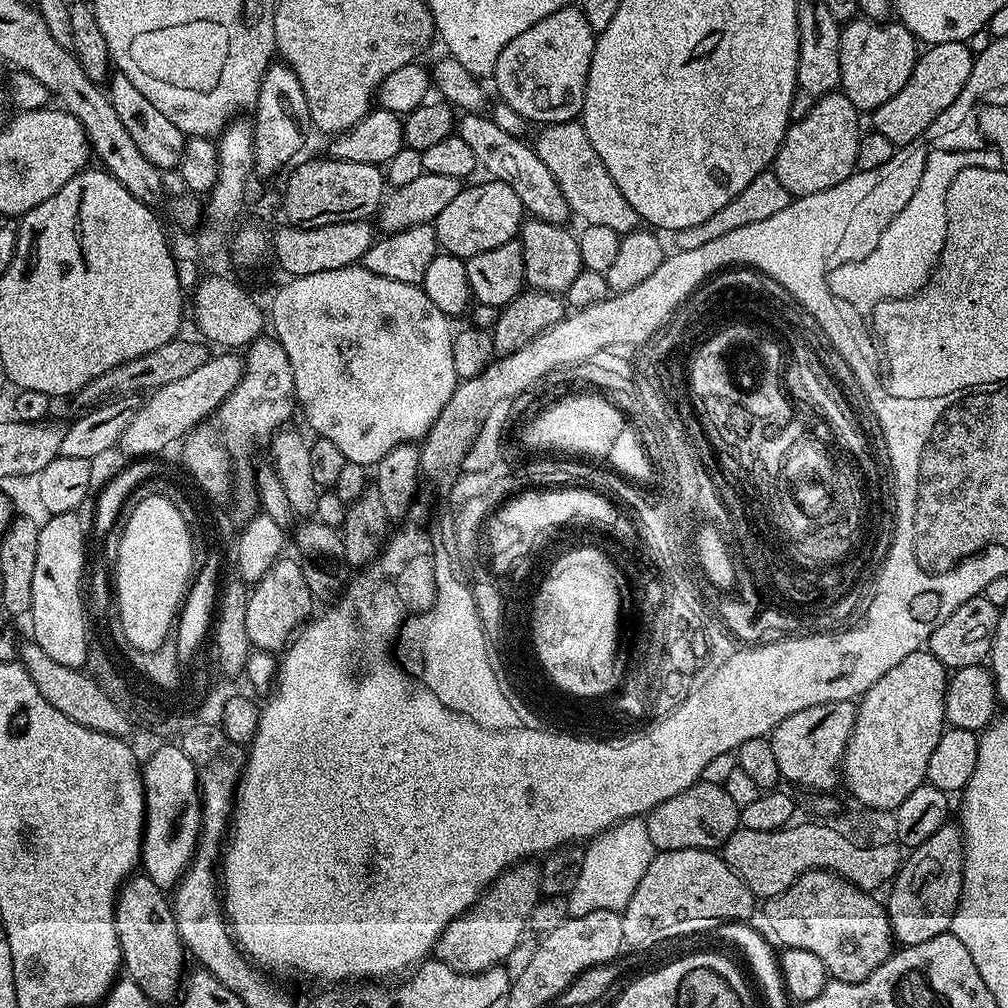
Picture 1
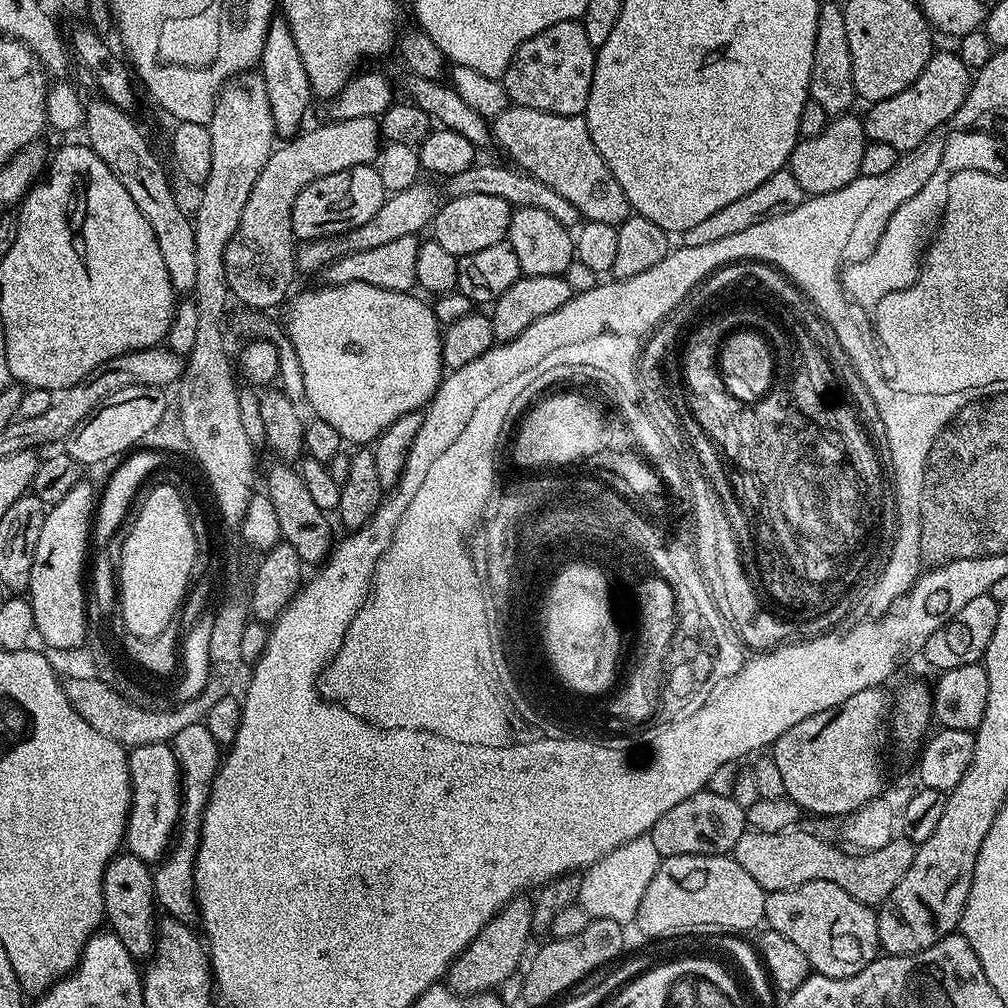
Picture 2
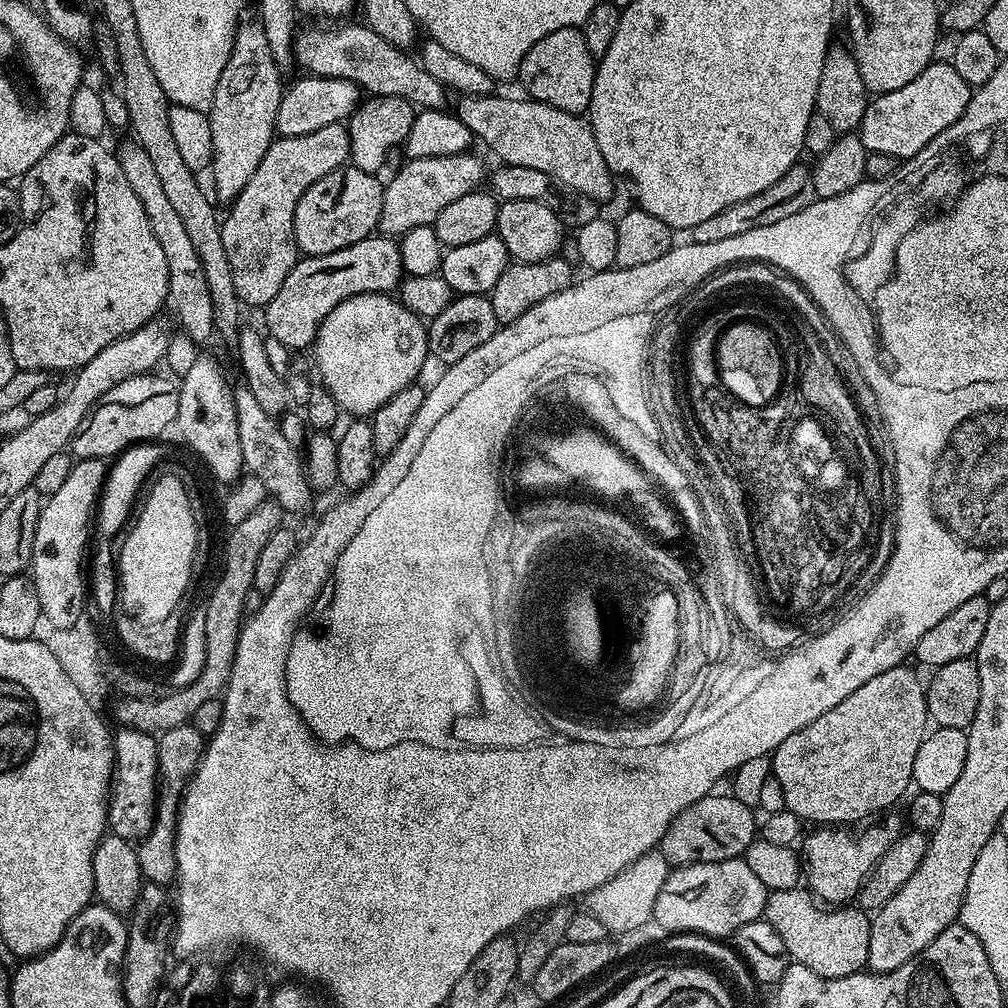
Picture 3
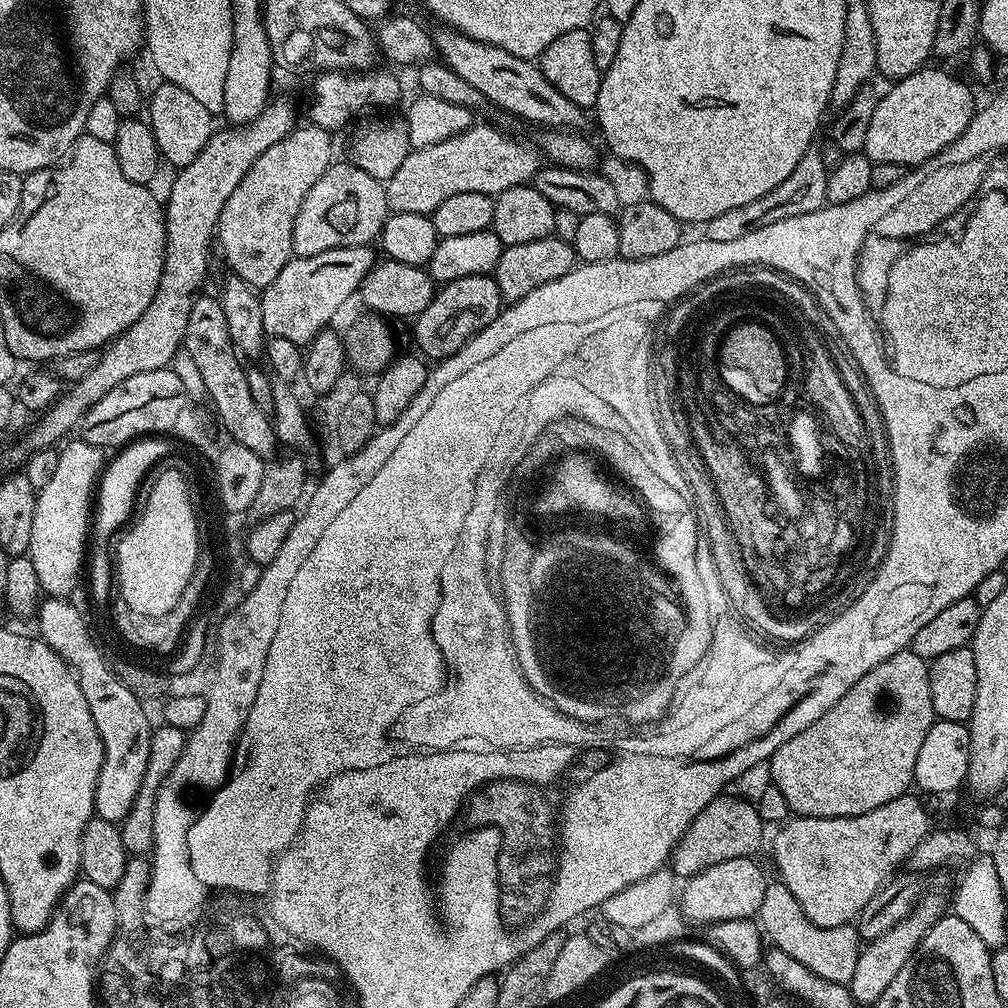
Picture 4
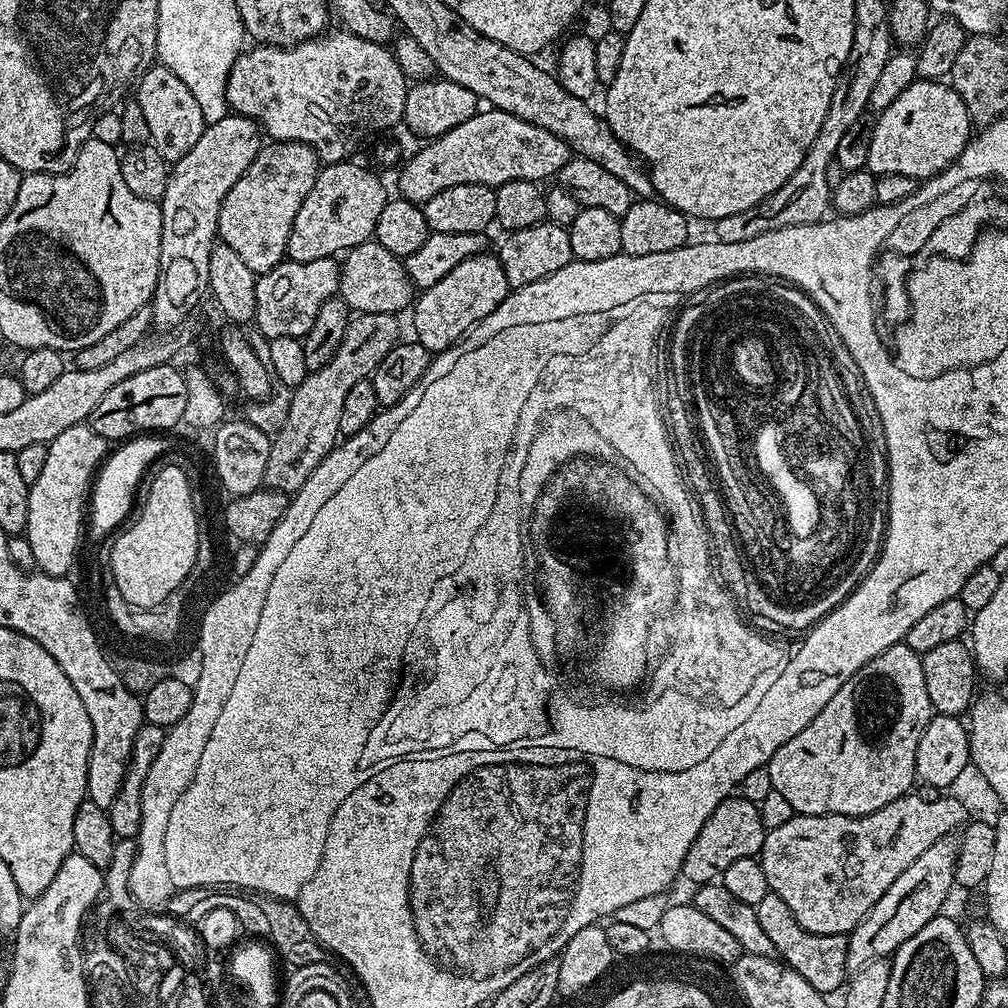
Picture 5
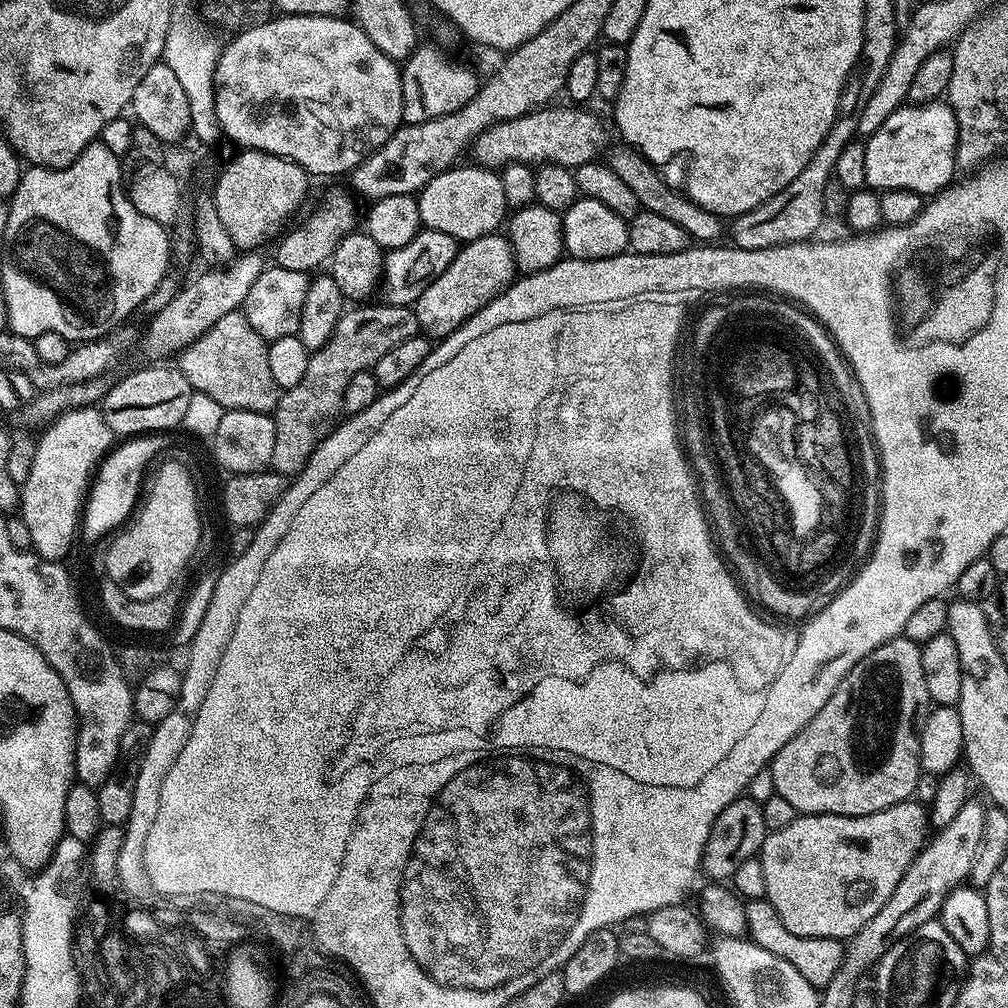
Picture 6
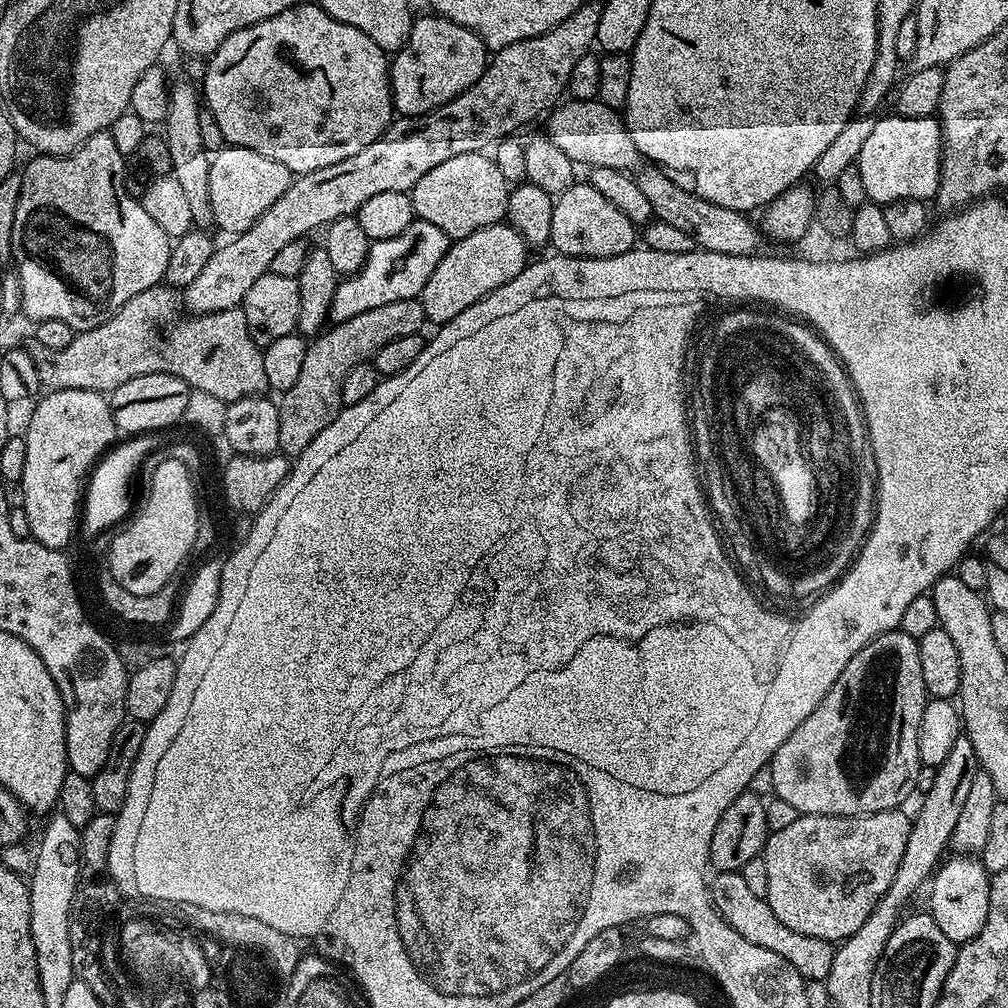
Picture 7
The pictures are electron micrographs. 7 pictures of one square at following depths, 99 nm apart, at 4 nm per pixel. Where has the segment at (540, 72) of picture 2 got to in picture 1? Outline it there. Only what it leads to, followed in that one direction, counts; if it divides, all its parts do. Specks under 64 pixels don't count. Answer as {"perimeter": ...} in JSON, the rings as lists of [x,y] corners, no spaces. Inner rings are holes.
{"perimeter":[[[569,6],[558,10],[554,14],[550,14],[546,18],[542,18],[542,22],[534,22],[534,26],[530,26],[530,30],[522,30],[522,34],[518,34],[518,38],[514,38],[514,42],[510,42],[510,46],[506,46],[506,50],[502,50],[502,54],[498,54],[498,62],[494,73],[494,81],[496,80],[496,92],[499,99],[506,106],[511,106],[513,110],[518,110],[518,114],[522,114],[522,118],[526,118],[533,125],[547,126],[549,124],[565,124],[567,120],[576,120],[584,111],[584,91],[586,90],[586,78],[590,70],[590,58],[594,54],[594,46],[596,45],[597,33],[593,32],[590,22],[586,22],[586,14],[582,14],[579,7]]]}

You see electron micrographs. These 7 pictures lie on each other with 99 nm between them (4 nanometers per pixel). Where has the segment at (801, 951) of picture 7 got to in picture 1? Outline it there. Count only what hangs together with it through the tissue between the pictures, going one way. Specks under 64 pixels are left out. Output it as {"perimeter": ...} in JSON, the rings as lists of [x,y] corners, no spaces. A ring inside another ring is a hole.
{"perimeter":[[[817,870],[803,872],[782,894],[767,897],[762,912],[764,908],[767,931],[777,945],[810,950],[822,958],[831,979],[858,982],[878,970],[894,951],[887,907],[876,898],[834,872]]]}

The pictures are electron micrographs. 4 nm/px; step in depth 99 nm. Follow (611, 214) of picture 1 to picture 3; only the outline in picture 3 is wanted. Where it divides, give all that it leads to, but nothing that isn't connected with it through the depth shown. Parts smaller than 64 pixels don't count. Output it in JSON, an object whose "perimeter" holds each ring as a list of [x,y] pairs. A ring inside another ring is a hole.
{"perimeter":[[[460,96],[457,99],[454,115],[497,156],[500,164],[510,166],[530,166],[550,174],[558,182],[605,202],[612,196],[617,181],[614,173],[606,166],[598,142],[594,142],[594,130],[583,115],[566,110],[558,110],[546,102],[531,98],[515,100],[512,96]],[[613,180],[613,181],[612,181]]]}

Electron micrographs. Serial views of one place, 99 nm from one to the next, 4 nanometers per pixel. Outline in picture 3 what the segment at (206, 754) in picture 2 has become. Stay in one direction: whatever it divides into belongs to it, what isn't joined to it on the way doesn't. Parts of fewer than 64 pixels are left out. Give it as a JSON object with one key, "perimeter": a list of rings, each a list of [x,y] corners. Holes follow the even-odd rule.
{"perimeter":[[[190,722],[159,733],[156,741],[158,783],[156,785],[156,816],[143,840],[135,845],[141,877],[149,884],[168,886],[176,879],[176,818],[184,798],[184,789],[196,770],[204,752],[206,737]]]}

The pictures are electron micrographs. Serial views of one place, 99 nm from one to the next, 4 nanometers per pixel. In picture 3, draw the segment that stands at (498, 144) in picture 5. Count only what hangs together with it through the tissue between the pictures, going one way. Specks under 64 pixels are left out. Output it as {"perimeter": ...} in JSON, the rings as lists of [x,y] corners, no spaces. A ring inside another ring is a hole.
{"perimeter":[[[471,151],[462,154],[450,154],[442,158],[418,158],[408,160],[392,176],[392,181],[384,184],[382,194],[382,214],[379,231],[385,236],[399,238],[405,236],[414,226],[435,225],[438,214],[450,206],[450,202],[458,202],[458,198],[466,198],[466,194],[477,191],[480,184],[485,183],[486,168]]]}

